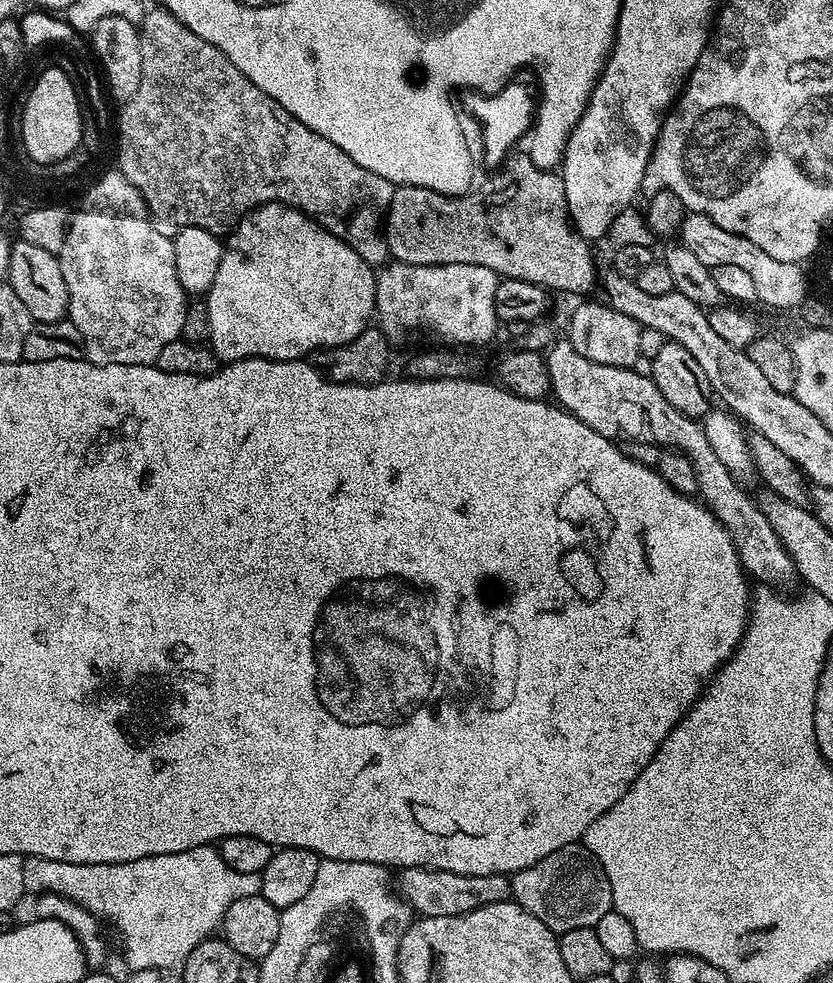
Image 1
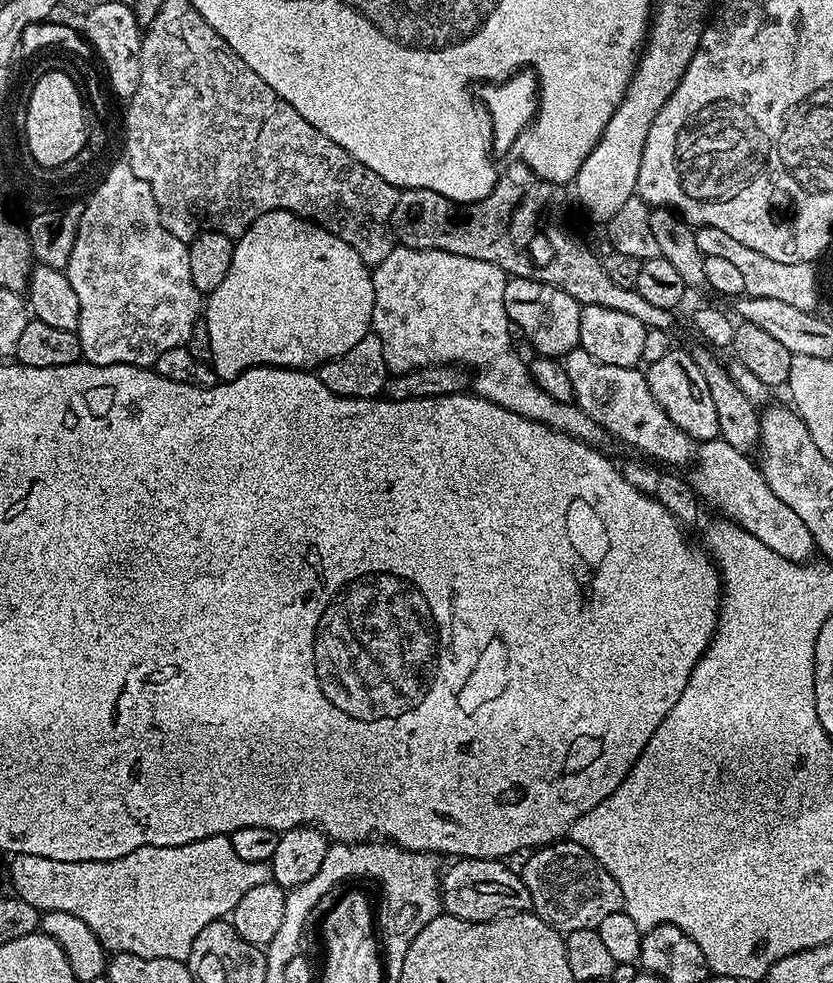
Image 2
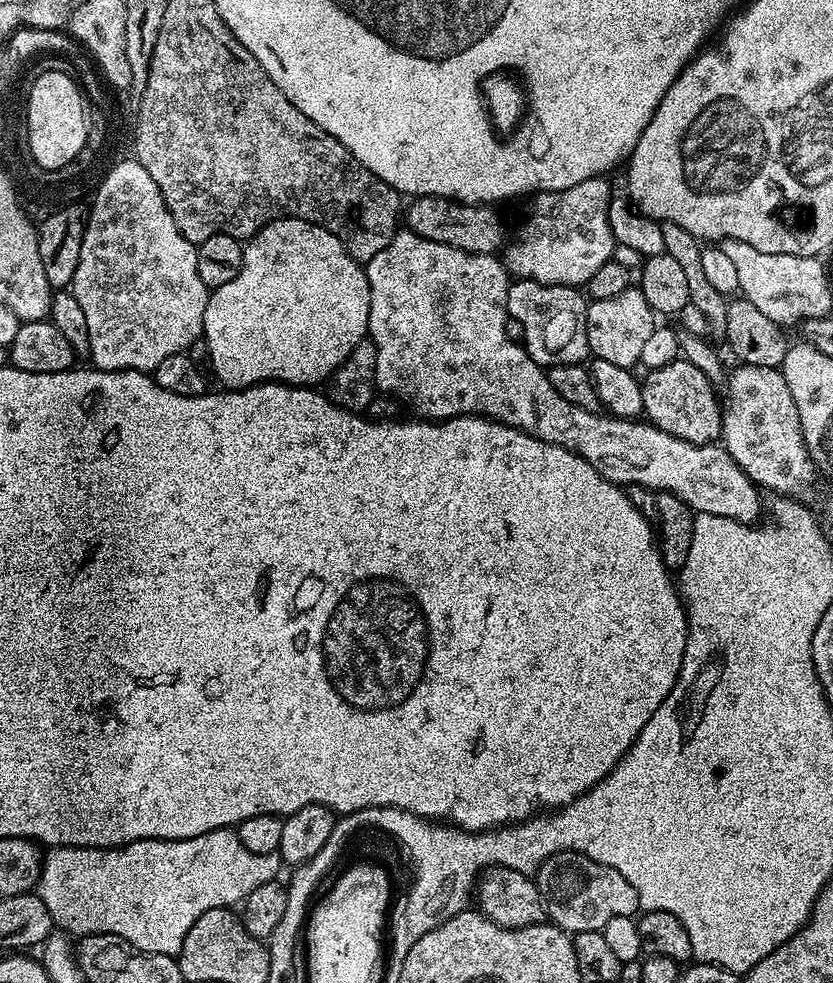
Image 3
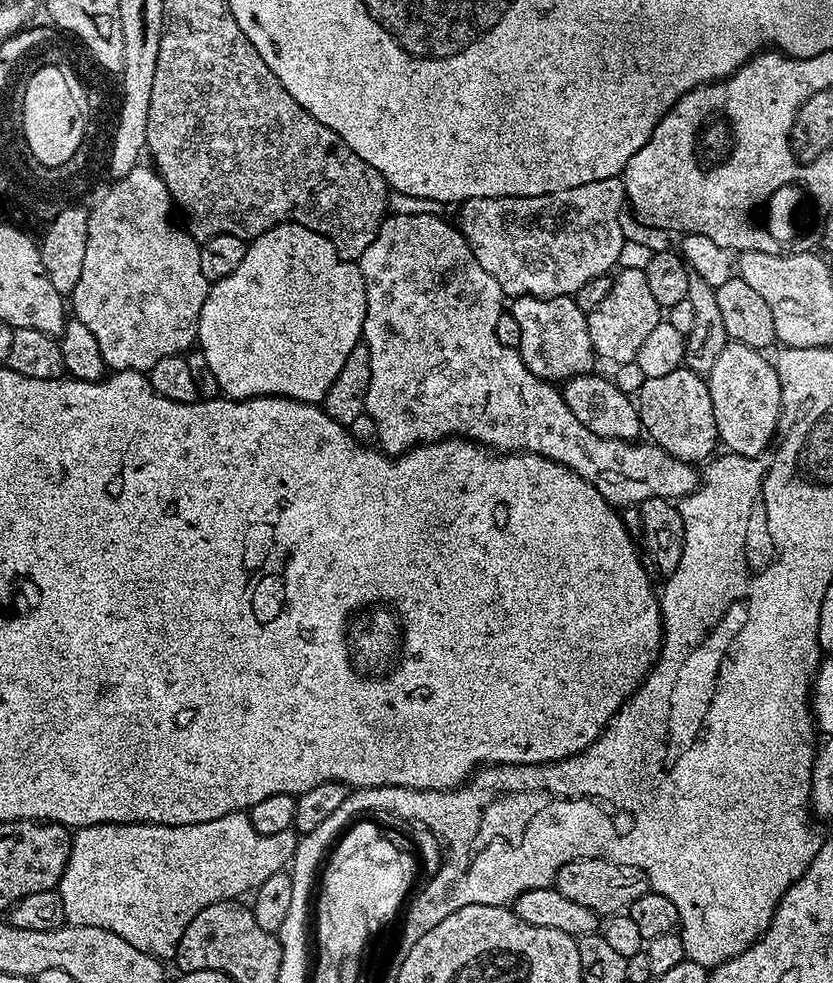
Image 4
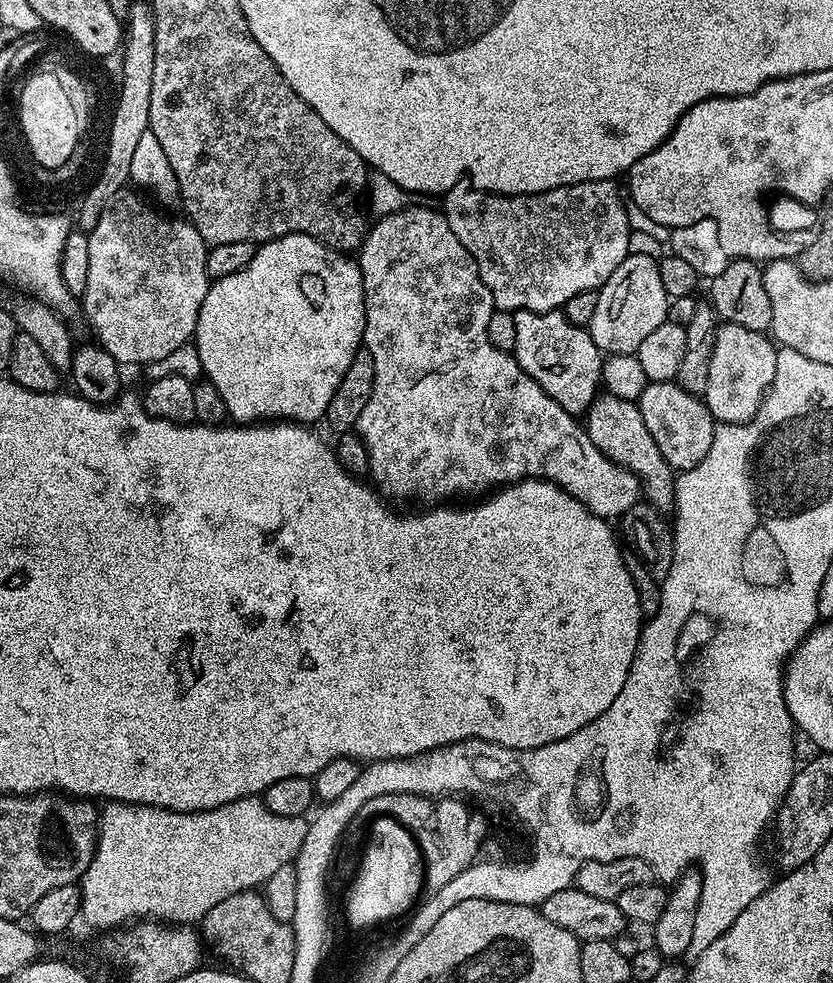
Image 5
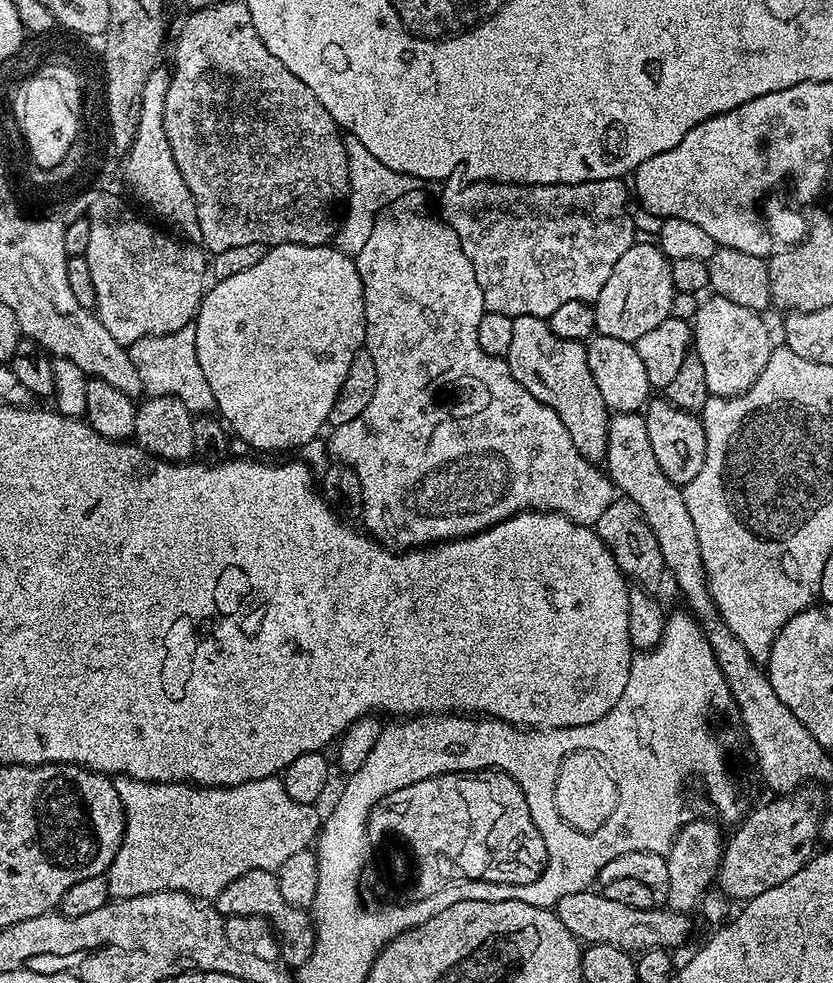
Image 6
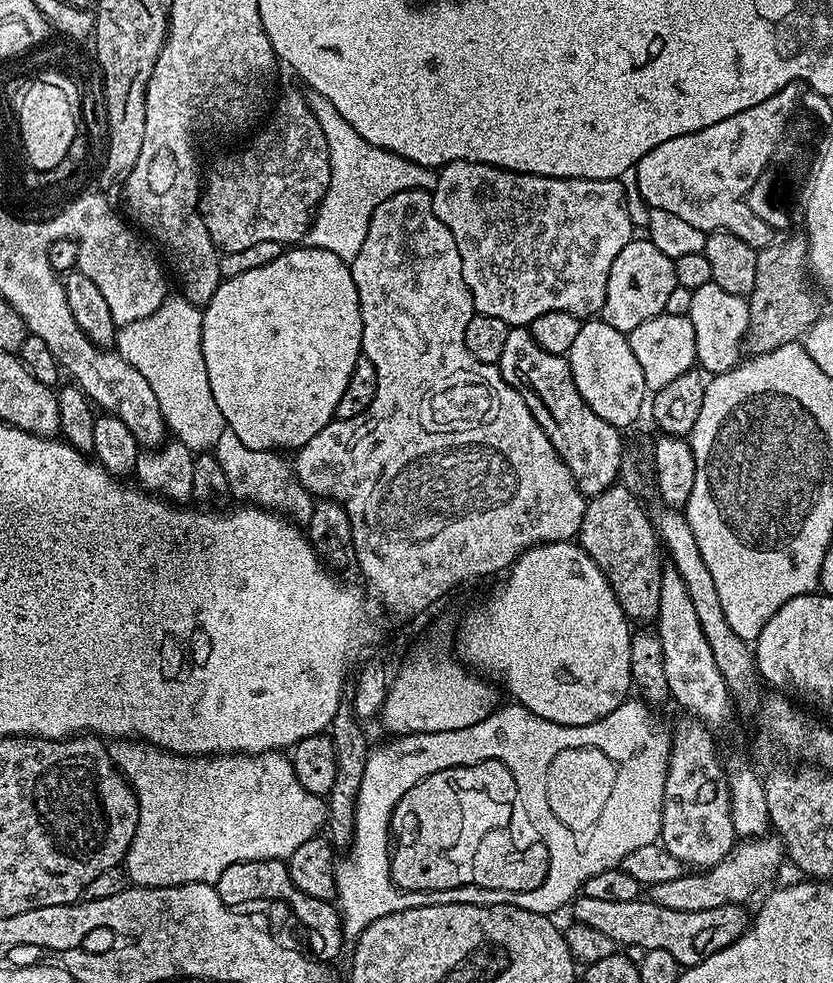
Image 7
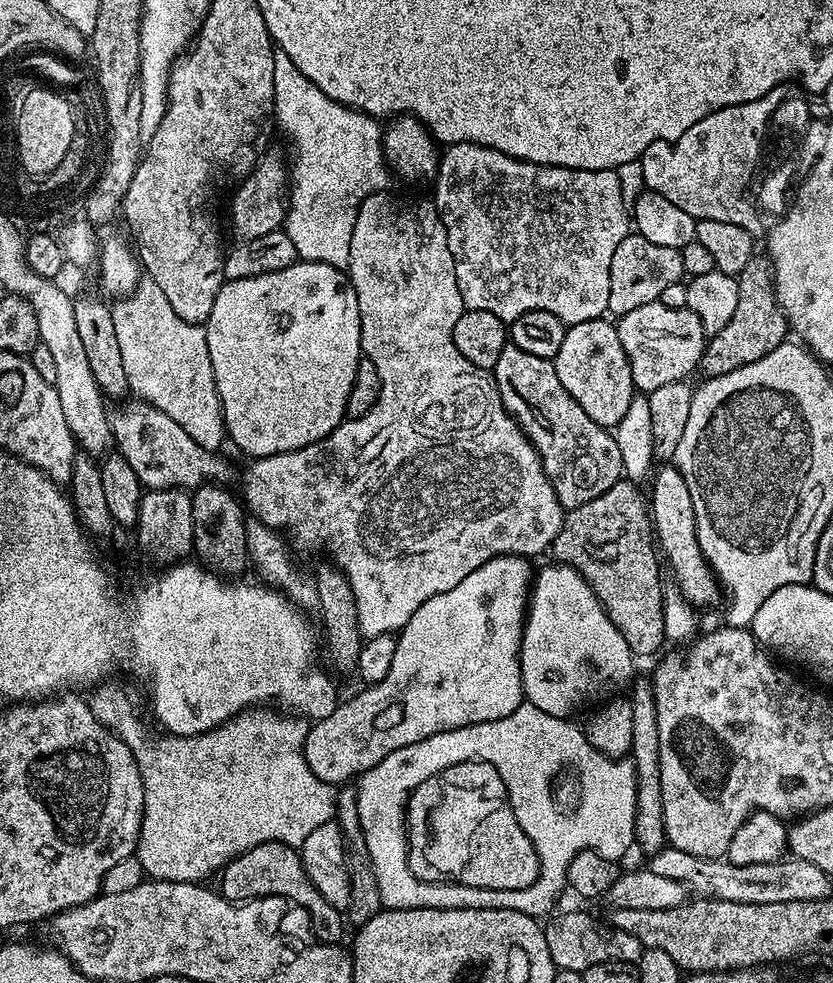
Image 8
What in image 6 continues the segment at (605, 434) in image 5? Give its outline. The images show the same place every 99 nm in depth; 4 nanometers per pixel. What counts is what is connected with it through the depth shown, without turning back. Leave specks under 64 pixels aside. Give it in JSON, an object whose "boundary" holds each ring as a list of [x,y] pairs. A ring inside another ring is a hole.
{"boundary":[[[638,412],[615,413],[608,422],[607,430],[607,454],[604,459],[606,472],[609,480],[627,499],[637,503],[642,510],[643,517],[646,518],[647,525],[654,532],[655,541],[658,542],[659,550],[662,551],[662,558],[665,569],[673,576],[682,596],[686,599],[689,613],[696,618],[700,624],[709,646],[713,650],[722,674],[725,676],[729,688],[731,701],[735,706],[737,715],[744,713],[744,704],[748,708],[764,708],[760,700],[764,700],[764,684],[767,684],[767,673],[757,664],[755,657],[751,656],[748,650],[739,642],[737,636],[728,626],[726,626],[720,613],[713,602],[713,596],[709,592],[708,579],[706,578],[704,563],[702,562],[701,546],[698,543],[698,534],[695,533],[694,522],[691,521],[690,510],[686,507],[686,500],[683,489],[672,482],[662,473],[661,466],[658,465],[658,458],[651,449],[650,436],[647,433],[646,422],[643,415]]]}

